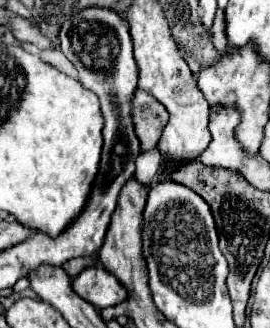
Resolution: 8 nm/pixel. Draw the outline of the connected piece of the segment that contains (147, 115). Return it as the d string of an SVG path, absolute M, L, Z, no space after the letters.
M137 89L137 95L133 97L133 121L141 141L141 151L151 151L167 123L167 111L149 93Z

